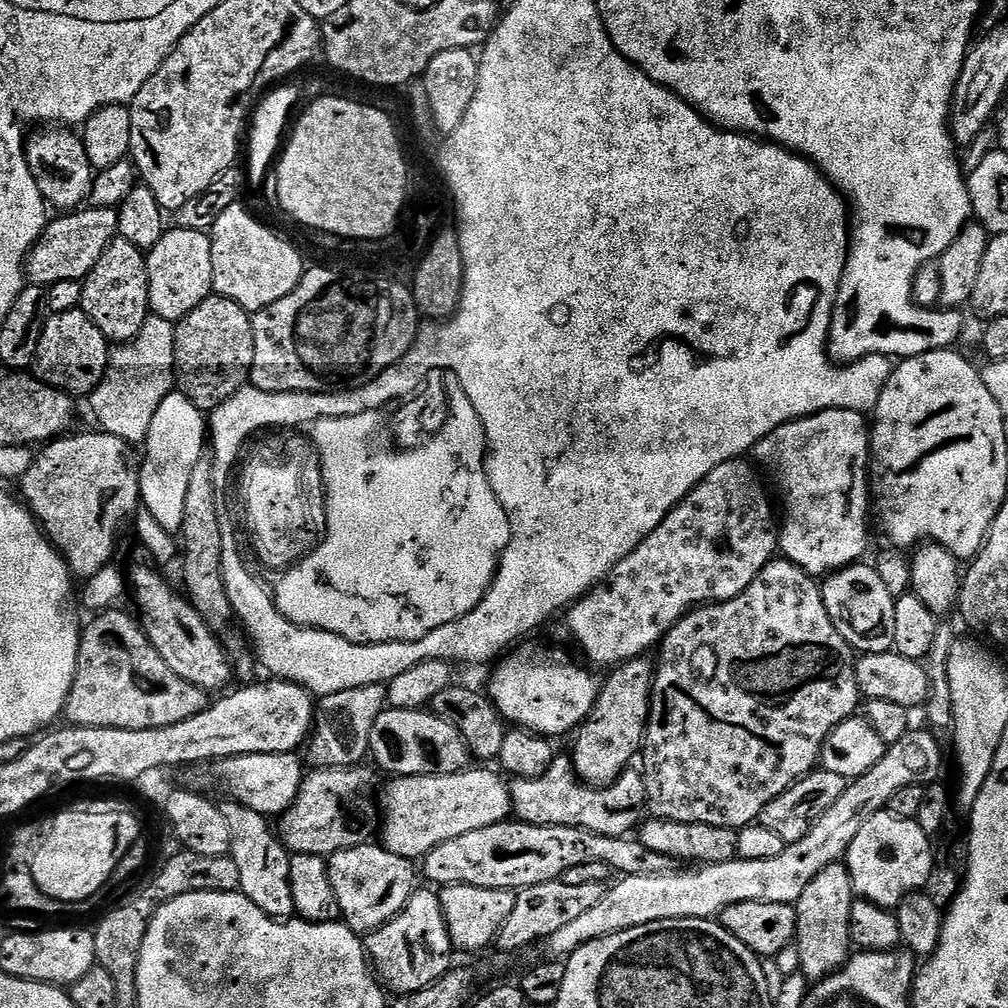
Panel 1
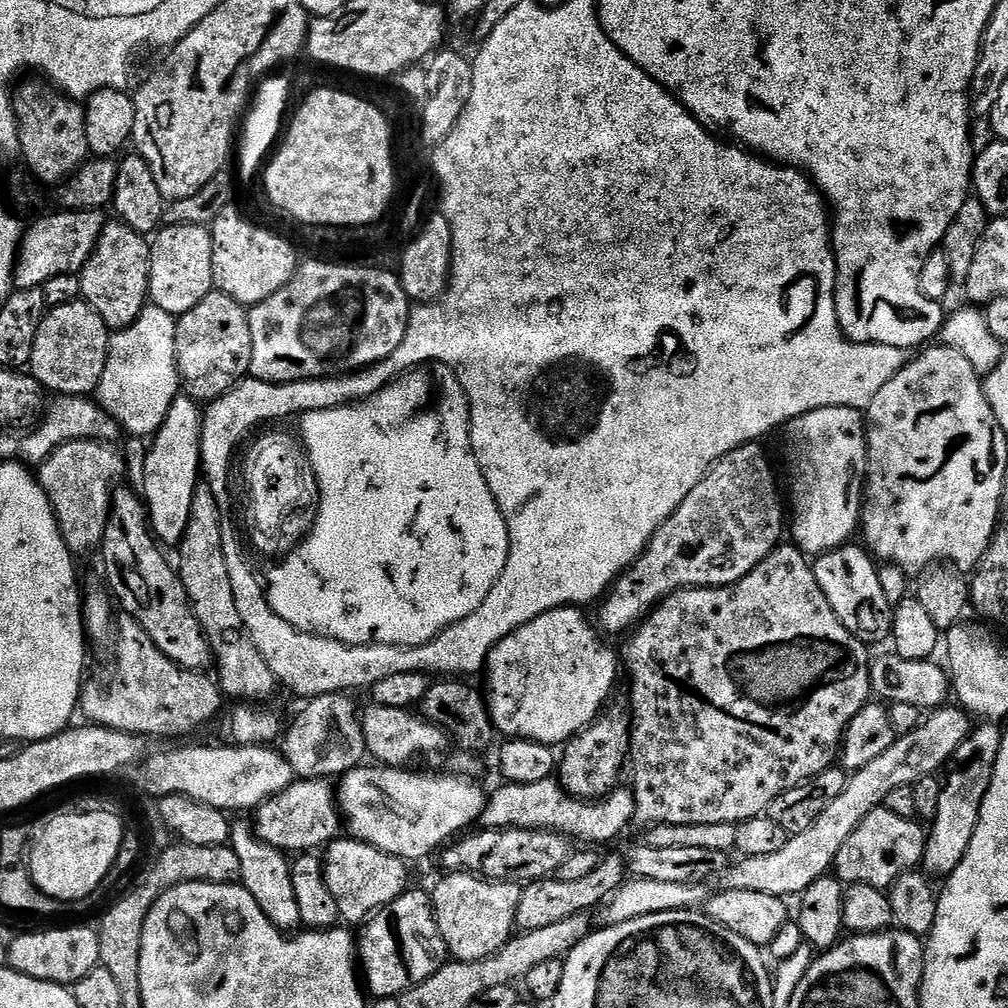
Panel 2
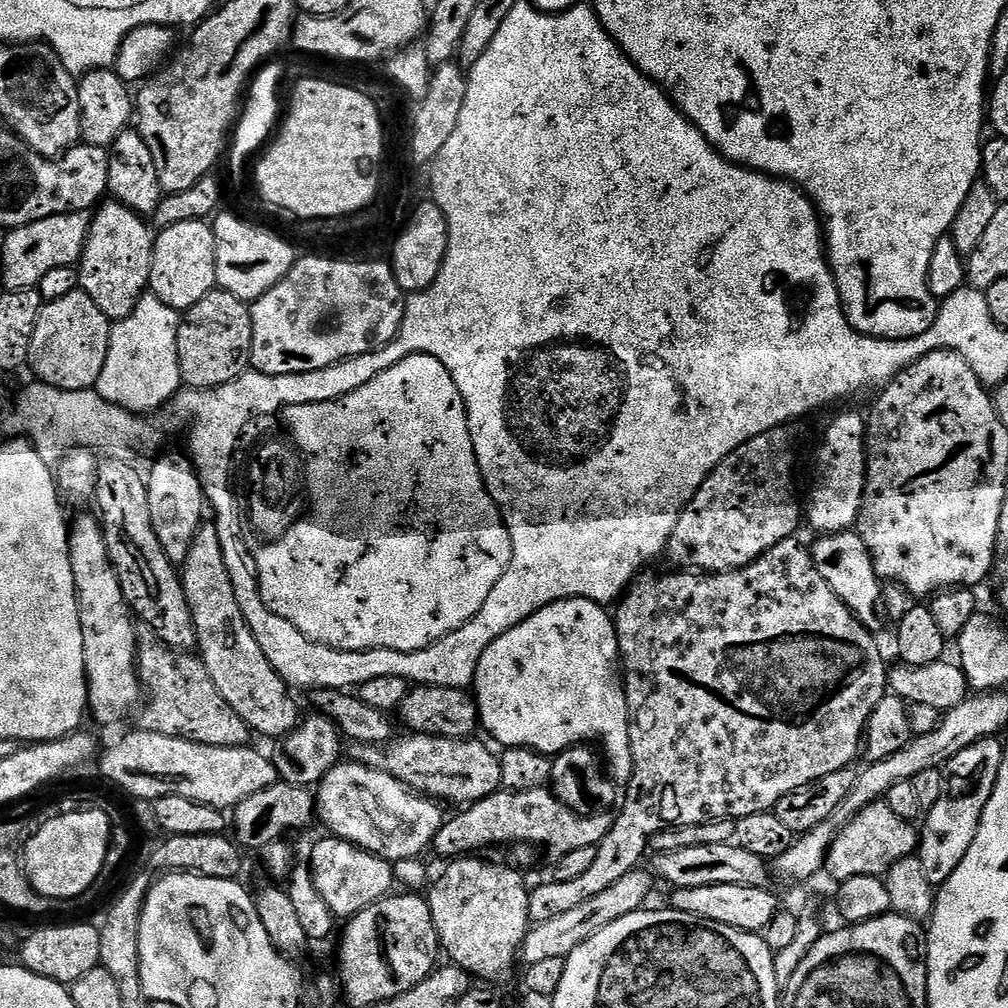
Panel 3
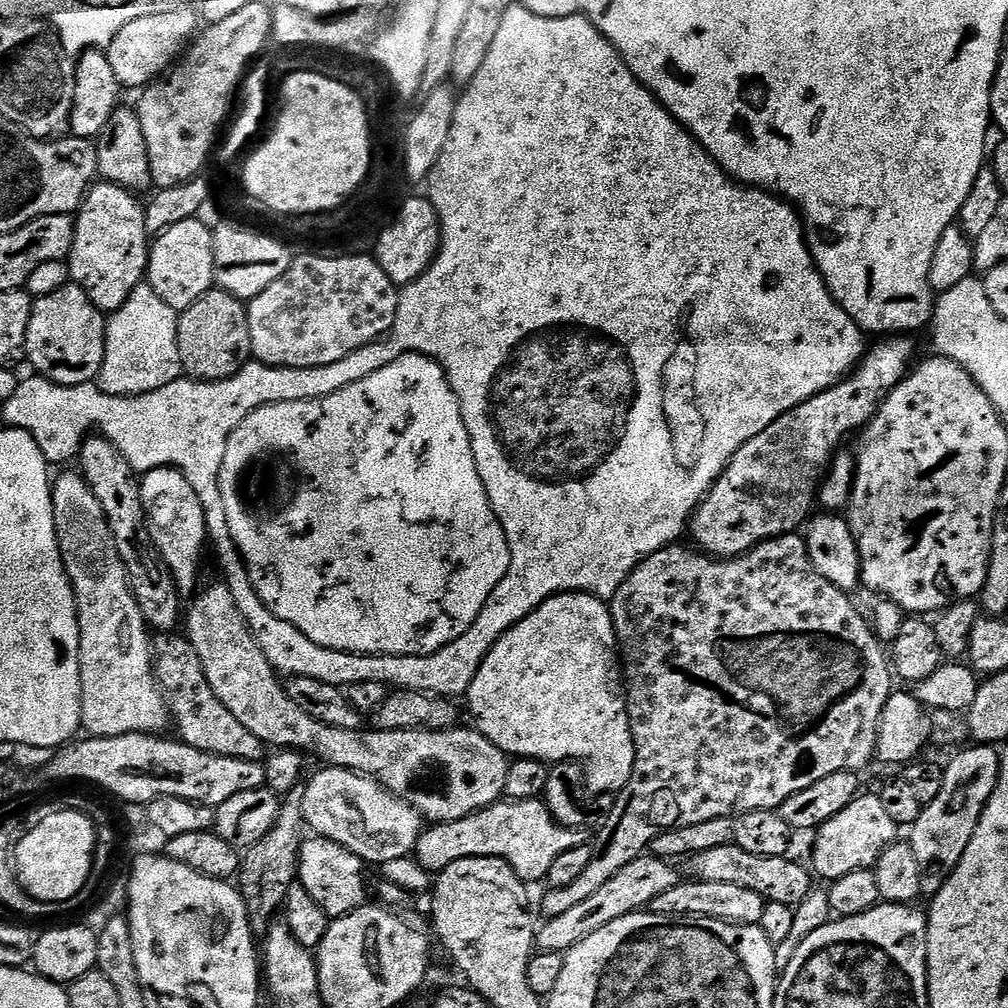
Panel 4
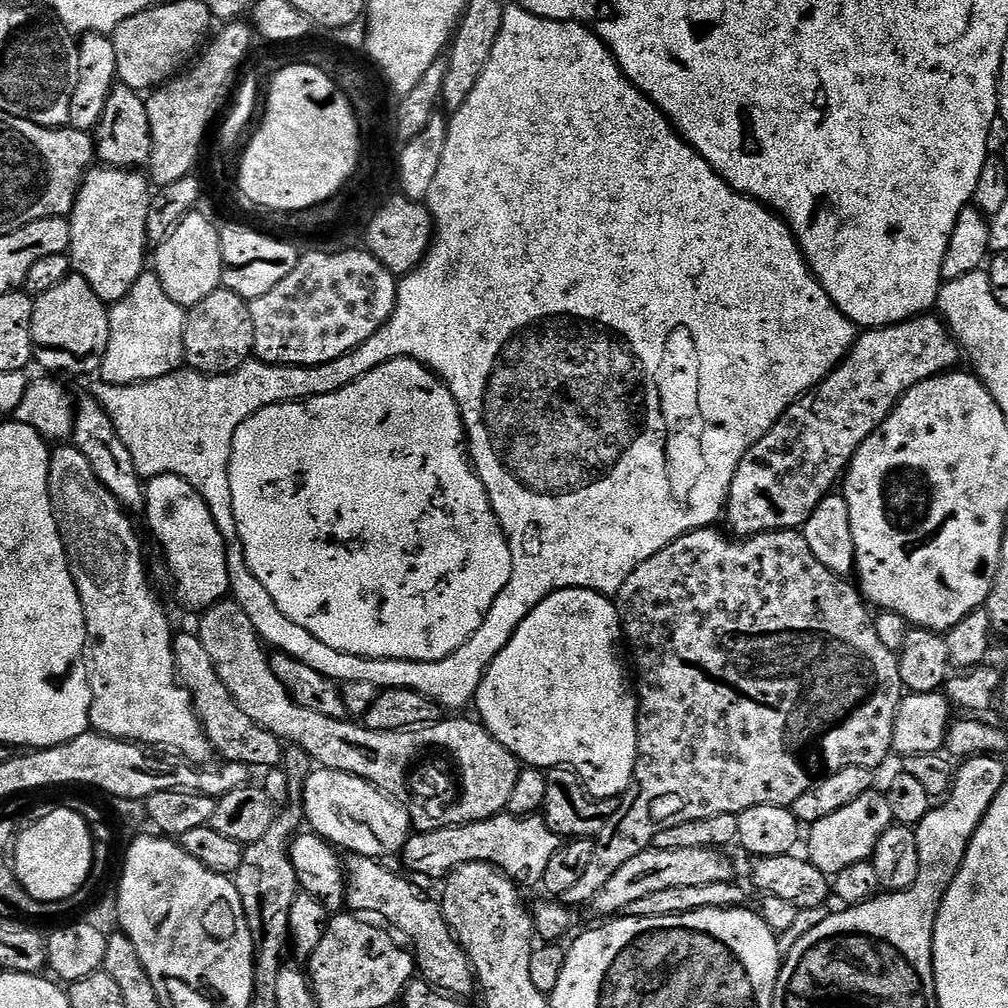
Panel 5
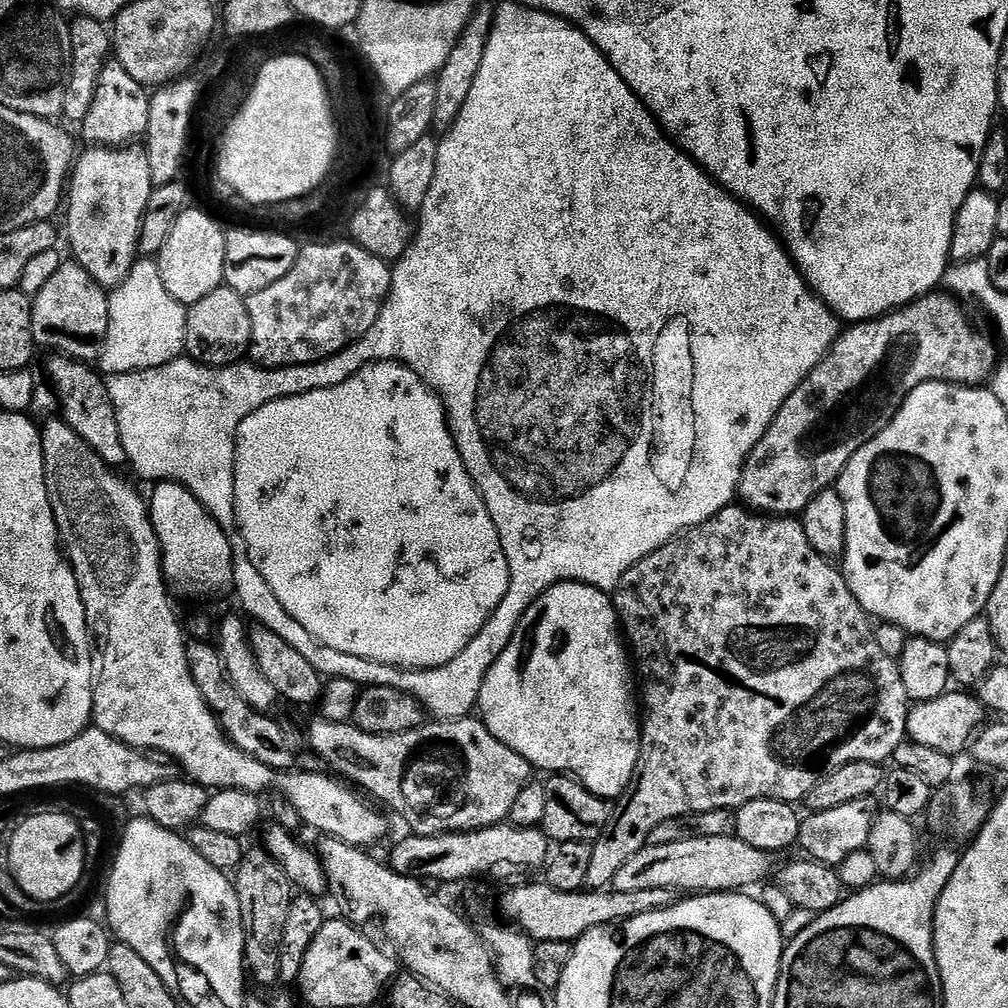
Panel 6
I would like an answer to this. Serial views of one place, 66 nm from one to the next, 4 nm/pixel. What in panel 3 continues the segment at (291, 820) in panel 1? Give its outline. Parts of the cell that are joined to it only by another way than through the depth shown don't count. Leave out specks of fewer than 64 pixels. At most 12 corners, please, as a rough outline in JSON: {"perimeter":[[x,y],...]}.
{"perimeter":[[277,782],[230,812],[241,849],[259,850],[317,815],[307,787]]}

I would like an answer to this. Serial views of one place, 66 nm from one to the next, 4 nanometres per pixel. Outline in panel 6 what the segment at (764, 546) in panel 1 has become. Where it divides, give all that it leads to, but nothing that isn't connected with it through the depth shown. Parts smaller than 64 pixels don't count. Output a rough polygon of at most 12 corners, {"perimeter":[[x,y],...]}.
{"perimeter":[[944,290],[845,327],[740,475],[802,514],[926,382],[991,381]]}

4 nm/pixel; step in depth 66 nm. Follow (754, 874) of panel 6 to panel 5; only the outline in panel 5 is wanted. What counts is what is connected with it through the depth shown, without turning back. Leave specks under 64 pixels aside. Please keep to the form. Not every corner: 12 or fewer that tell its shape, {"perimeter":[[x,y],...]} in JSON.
{"perimeter":[[649,848],[598,890],[612,918],[645,894],[734,876],[714,848]]}

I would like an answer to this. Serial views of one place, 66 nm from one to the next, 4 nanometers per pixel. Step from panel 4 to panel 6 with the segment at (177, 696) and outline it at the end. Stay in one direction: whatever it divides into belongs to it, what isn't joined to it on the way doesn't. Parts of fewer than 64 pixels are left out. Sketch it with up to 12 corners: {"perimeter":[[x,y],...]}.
{"perimeter":[[211,643],[188,665],[233,746],[283,769],[286,733],[254,710]]}

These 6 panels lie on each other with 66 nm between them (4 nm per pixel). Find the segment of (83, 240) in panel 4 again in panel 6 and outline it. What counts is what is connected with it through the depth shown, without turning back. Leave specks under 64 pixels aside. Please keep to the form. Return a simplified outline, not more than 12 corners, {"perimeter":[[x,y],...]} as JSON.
{"perimeter":[[88,146],[66,189],[71,259],[106,290],[138,259],[153,161]]}

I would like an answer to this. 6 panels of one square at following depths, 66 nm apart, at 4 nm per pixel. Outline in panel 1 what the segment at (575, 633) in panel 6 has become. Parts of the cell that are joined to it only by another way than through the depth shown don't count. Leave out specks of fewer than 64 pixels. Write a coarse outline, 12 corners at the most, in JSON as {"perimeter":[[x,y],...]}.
{"perimeter":[[521,643],[491,669],[505,721],[547,738],[579,729],[601,681]]}

